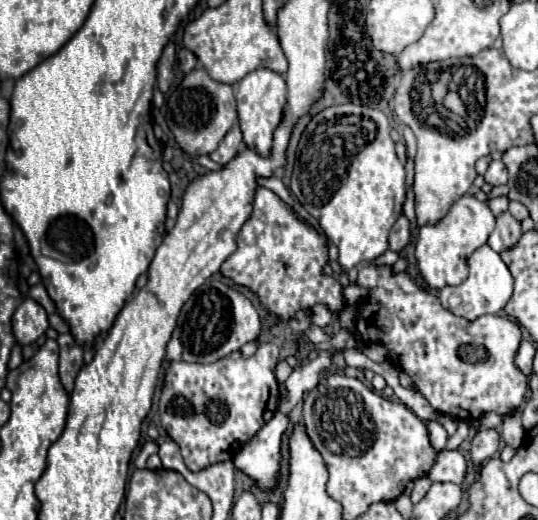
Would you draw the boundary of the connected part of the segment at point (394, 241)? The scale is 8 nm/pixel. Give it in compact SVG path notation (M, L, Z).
M401 214L401 218L395 222L395 226L393 226L391 234L389 234L389 248L391 248L391 250L399 252L399 250L403 250L403 248L407 246L409 238L411 238L409 228L411 228L409 218L407 218L405 214Z

